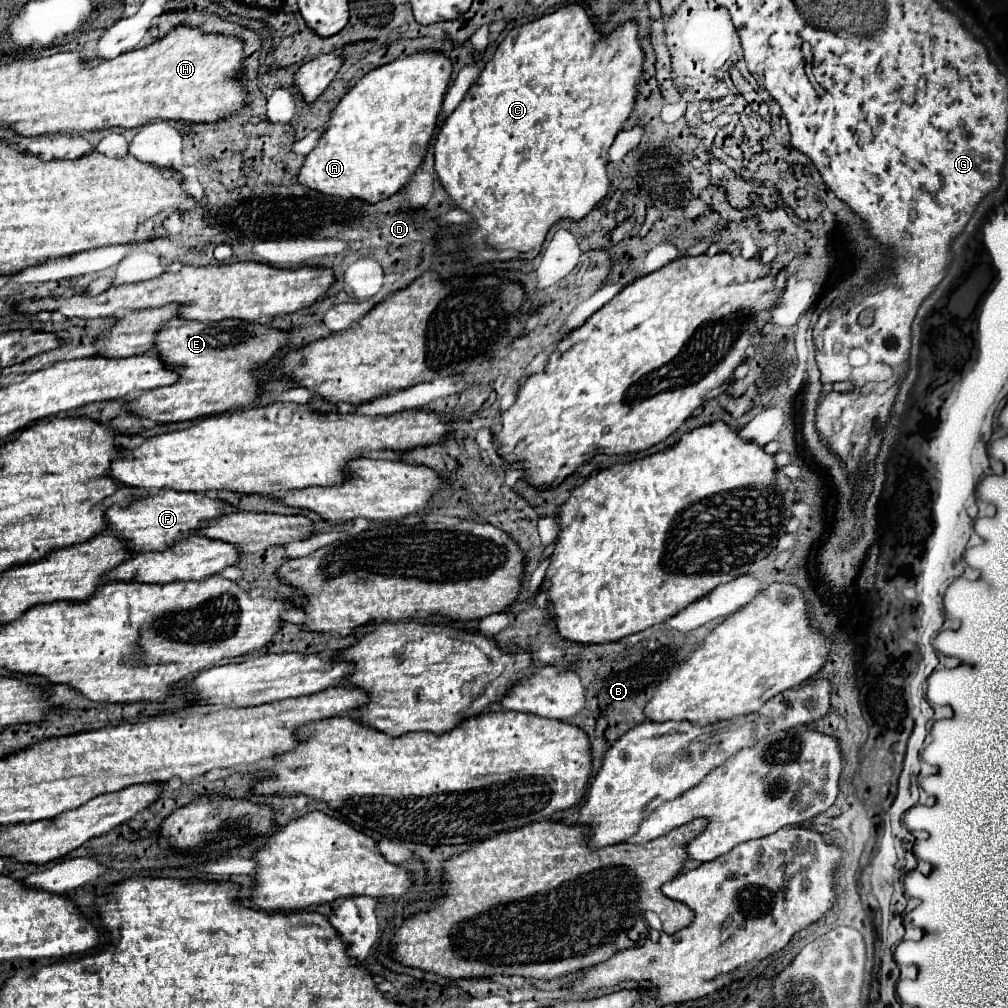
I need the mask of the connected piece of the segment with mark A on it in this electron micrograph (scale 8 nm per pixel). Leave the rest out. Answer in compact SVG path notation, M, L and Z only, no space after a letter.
M420 51L402 55L392 63L368 71L332 111L330 125L324 131L320 143L306 157L298 181L324 195L338 195L344 199L358 197L368 203L378 203L380 199L398 193L402 187L406 187L414 171L424 163L428 141L438 123L450 77L452 61L442 51Z

